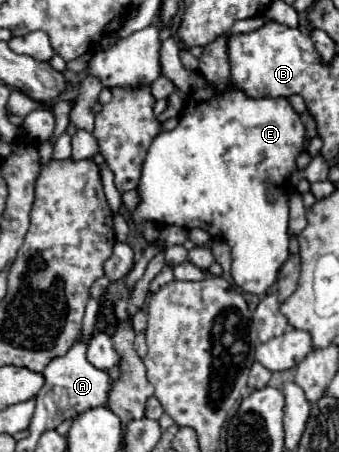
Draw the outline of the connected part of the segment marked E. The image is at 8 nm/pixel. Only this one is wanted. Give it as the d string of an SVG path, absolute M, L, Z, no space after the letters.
M213 85L197 89L193 91L179 125L173 131L161 131L153 139L137 185L139 203L129 211L129 217L137 227L149 221L157 227L177 225L187 231L195 227L205 229L213 239L219 237L229 243L235 285L253 295L267 293L277 279L279 267L289 257L289 175L297 169L295 157L307 143L305 127L287 99L251 99L233 87L225 93L219 93Z

